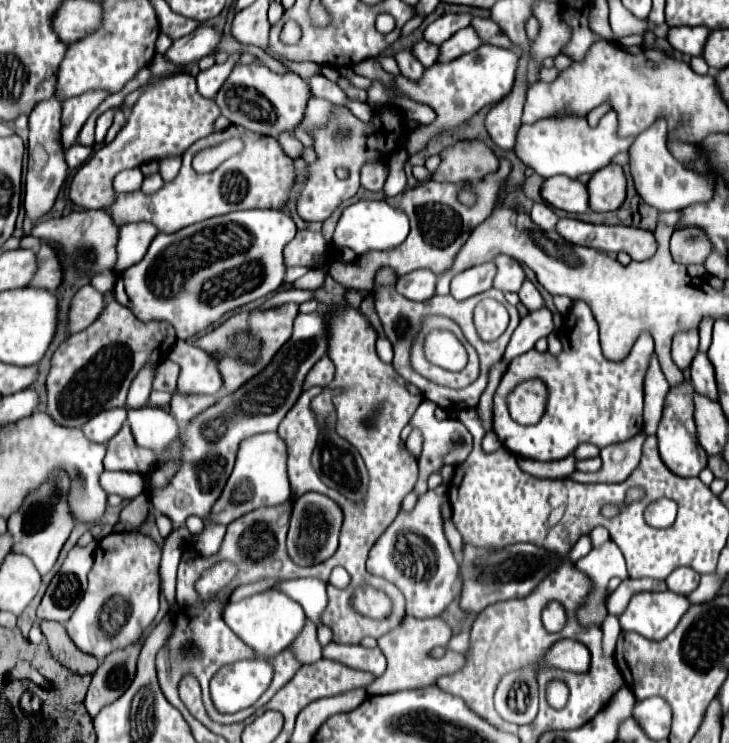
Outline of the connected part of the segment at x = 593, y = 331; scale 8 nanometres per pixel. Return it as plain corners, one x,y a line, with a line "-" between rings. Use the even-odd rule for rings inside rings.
573,302
573,308
569,310
569,314
559,330
559,338
563,342
563,352
559,356
539,354
537,350
531,350
531,352
517,356
515,360
511,360
507,372
503,374
501,384
495,392
495,416
493,416
493,428
495,428
495,434
499,436
501,444
517,456
547,462
547,460
561,460
561,458
573,454
573,450
583,442
595,444
597,448
605,448
609,444
625,442
625,440
633,438
635,434
643,432
643,380
645,380
645,372
649,368
651,354
653,354
651,336
649,334
639,336
639,340
631,348
631,354
625,360
619,360
619,362
607,360
601,352
599,328
597,328
597,320
595,320
591,308
585,302
-
529,378
541,378
547,384
549,400
547,400
547,410
545,410
543,418
535,426
521,426
513,418
509,418
507,394
511,392
511,388
515,384
529,380

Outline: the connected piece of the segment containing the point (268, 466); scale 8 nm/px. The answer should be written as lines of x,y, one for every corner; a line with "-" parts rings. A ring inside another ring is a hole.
277,432
271,434
257,434
239,444
237,460
233,474
227,480
227,486
213,506
211,520
229,524
231,520
237,520
239,516
257,510
261,506
277,506
289,500
291,488
289,488
289,478
287,478
287,446
279,438

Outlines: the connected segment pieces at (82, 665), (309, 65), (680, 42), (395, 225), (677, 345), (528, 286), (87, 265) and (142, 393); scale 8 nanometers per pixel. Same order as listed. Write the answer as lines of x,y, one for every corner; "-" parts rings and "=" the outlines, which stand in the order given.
41,622
41,632
49,644
51,656
61,662
67,670
83,676
83,674
93,674
95,668
99,666
99,660
95,660
93,656
87,656
83,652
79,652
75,648
75,644
71,644
71,638
67,636
63,624
59,622
=
284,62
282,64
305,80
319,73
318,65
313,62
=
671,28
669,34
667,34
667,40
669,44
683,52
683,54
689,54
689,56
701,56
701,50
703,50
703,44
709,36
709,30
707,28
=
359,200
341,212
341,218
333,234
333,244
347,246
355,250
357,256
361,256
363,252
369,250
395,248
407,238
407,234
409,234
409,220
401,210
391,208
385,200
=
681,332
679,336
675,336
671,356
673,356
673,362
683,372
691,366
693,358
697,354
697,346
699,346
699,334
697,332
=
525,280
523,288
519,290
519,298
521,298
521,302
525,304
525,308
527,308
529,312
539,310
539,308
543,308
543,306
545,306
543,296
539,294
539,290
537,290
529,280
=
103,208
99,210
83,210
83,212
69,212
67,216
61,218
43,218
39,224
35,224
33,236
47,240
47,242
57,242
65,258
71,262
77,262
77,270
81,274
97,276
101,272
113,270
117,262
117,240
119,240
119,226
111,218
111,214
=
147,364
135,376
135,380
131,384
129,398
127,398
127,406
129,408
141,408
141,406
145,406
149,402
149,394
151,394
151,384
153,384
153,378
155,378
155,370
157,370
157,364

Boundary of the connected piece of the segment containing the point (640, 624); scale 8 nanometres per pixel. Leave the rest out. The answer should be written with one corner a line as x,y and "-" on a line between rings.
639,592
619,616
623,630
633,630
650,640
662,640
691,606
689,598
665,592

